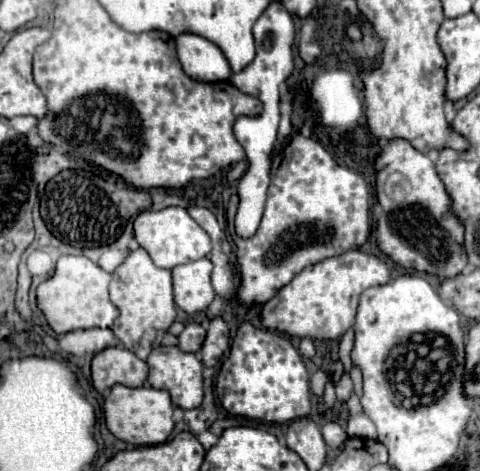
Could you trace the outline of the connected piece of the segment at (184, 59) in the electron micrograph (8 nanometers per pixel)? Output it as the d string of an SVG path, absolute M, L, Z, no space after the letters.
M180 34L176 38L176 48L184 72L194 80L220 82L230 78L232 70L226 56L210 40L198 34Z

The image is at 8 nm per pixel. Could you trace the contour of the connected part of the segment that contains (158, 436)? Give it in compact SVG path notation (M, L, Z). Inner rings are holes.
M116 384L106 394L106 402L104 402L104 416L106 416L108 430L118 440L124 440L134 446L150 446L150 444L166 442L174 428L172 412L174 412L174 406L168 392L152 388L152 386L128 388L128 386Z

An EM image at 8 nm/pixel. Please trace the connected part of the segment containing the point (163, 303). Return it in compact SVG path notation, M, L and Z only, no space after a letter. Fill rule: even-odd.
M138 248L130 252L128 258L114 270L112 284L110 284L110 300L120 312L120 316L112 326L112 332L124 344L126 350L146 360L150 350L162 344L164 334L168 332L168 328L172 326L178 314L172 298L170 270L154 266L148 252L144 248Z

